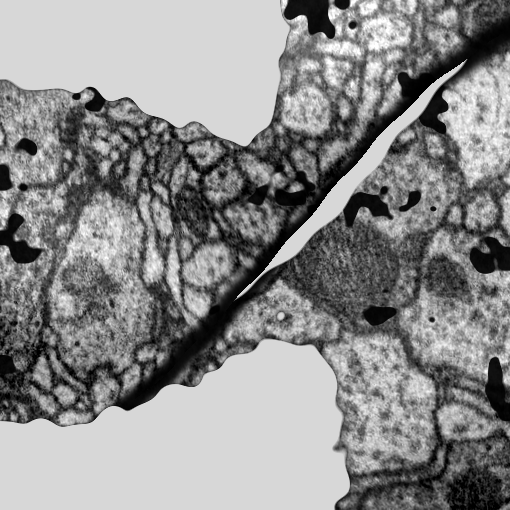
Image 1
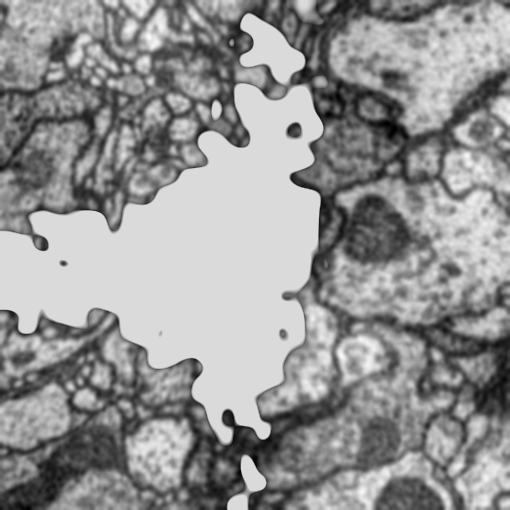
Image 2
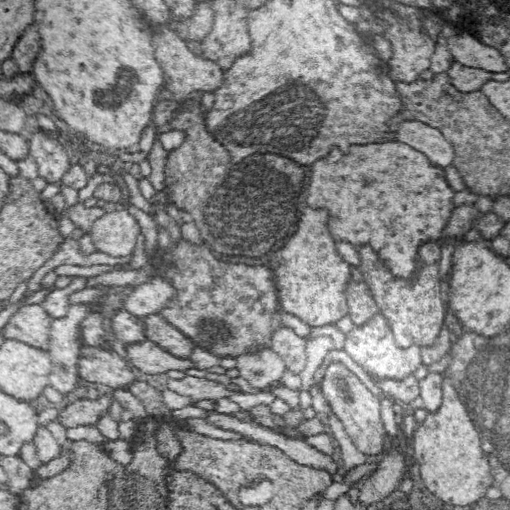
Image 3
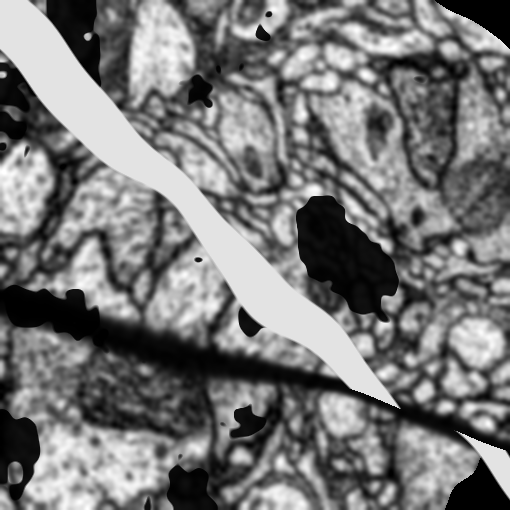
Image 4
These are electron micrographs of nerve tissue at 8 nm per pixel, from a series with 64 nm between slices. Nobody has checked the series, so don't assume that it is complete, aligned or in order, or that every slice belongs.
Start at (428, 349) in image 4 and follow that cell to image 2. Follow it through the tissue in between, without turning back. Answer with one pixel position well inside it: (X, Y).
(129, 31)

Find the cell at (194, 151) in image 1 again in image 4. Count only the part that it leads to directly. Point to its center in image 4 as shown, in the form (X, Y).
(384, 329)

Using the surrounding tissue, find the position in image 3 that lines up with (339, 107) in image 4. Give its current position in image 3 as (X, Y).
(297, 486)

